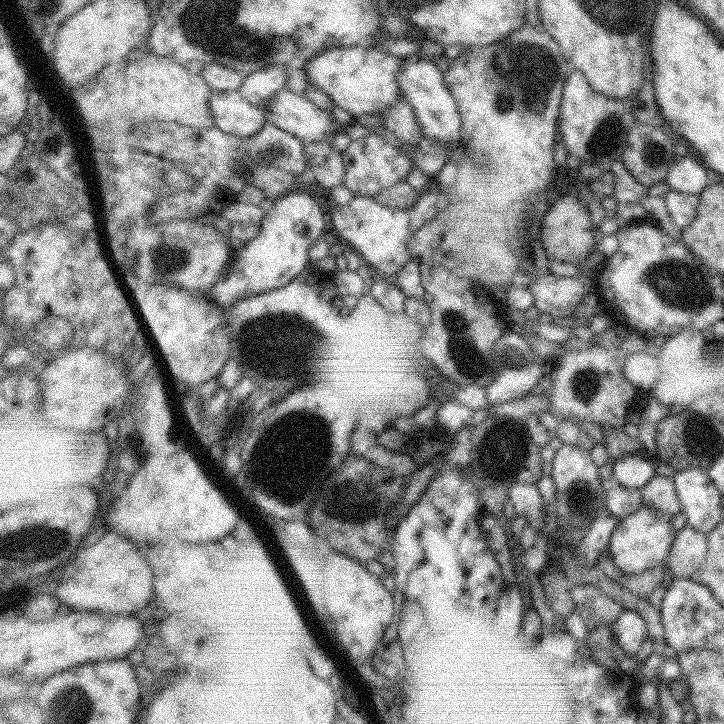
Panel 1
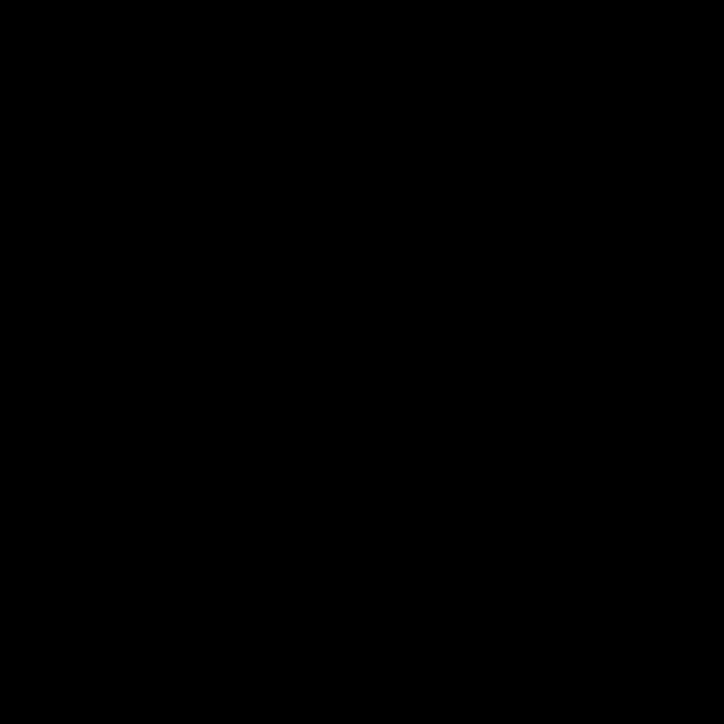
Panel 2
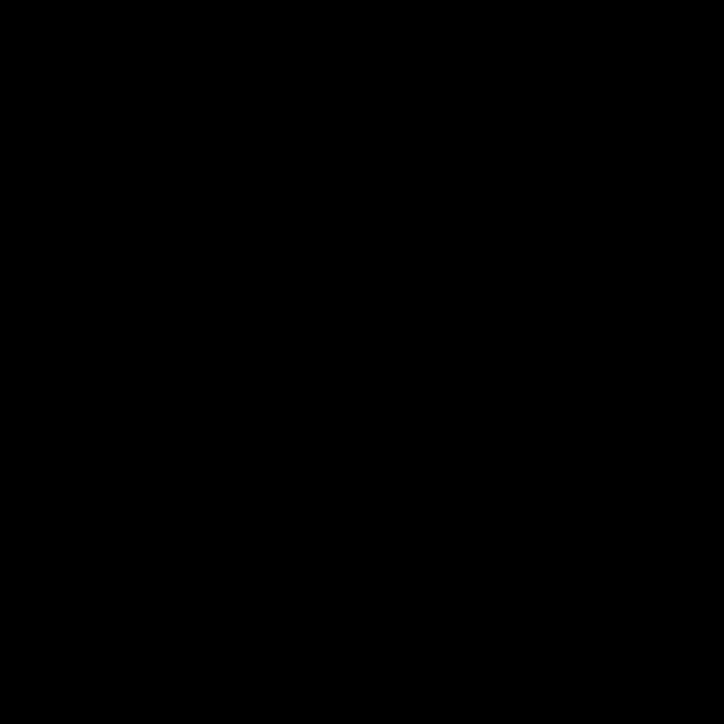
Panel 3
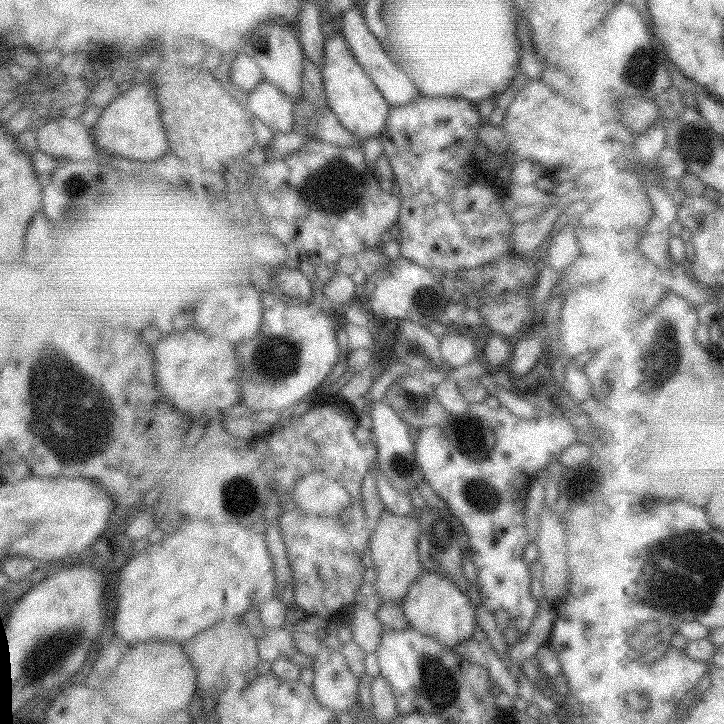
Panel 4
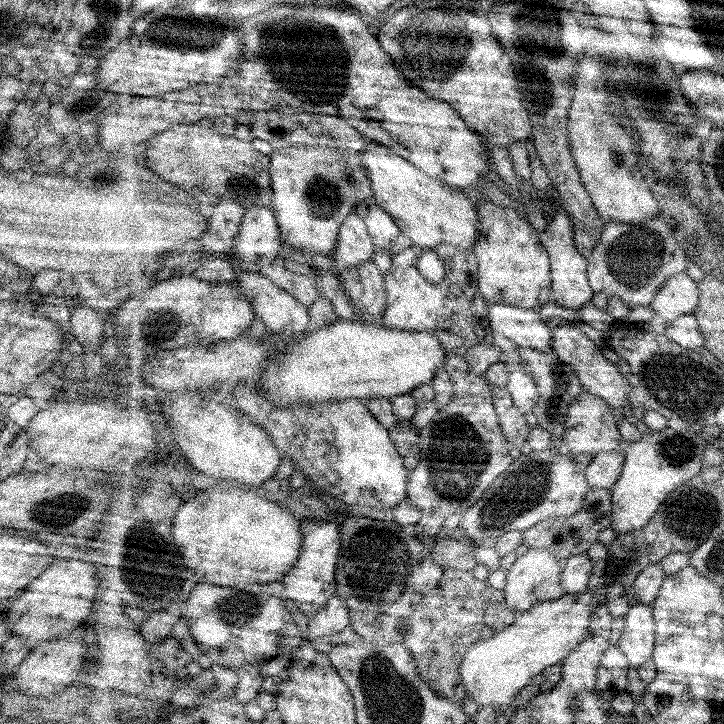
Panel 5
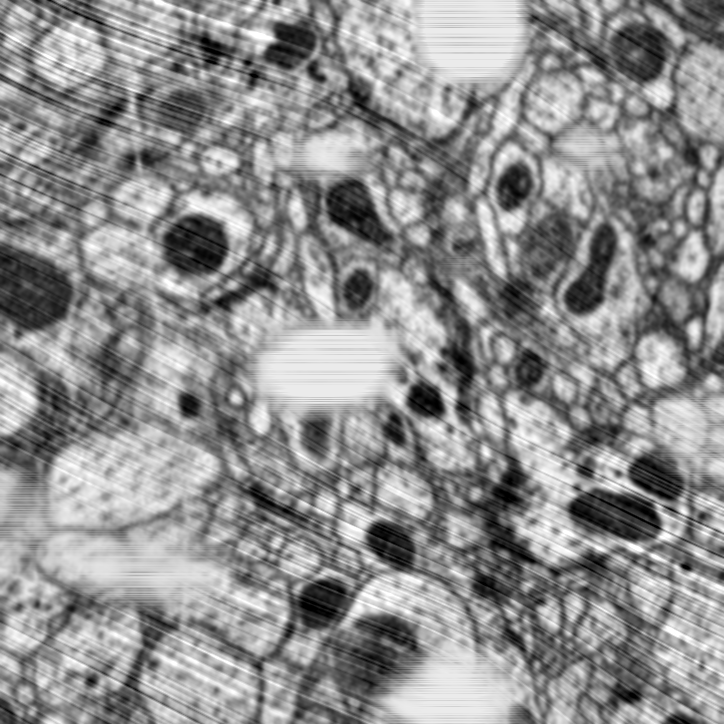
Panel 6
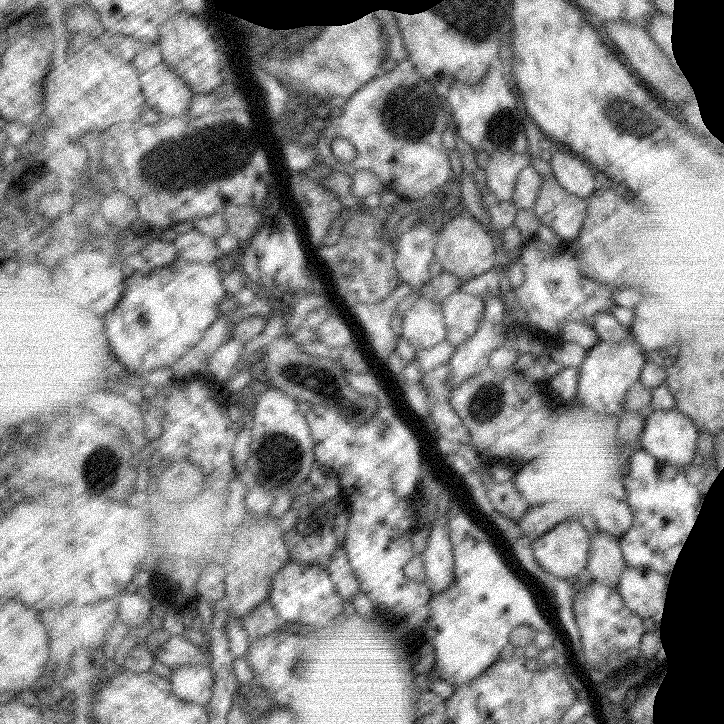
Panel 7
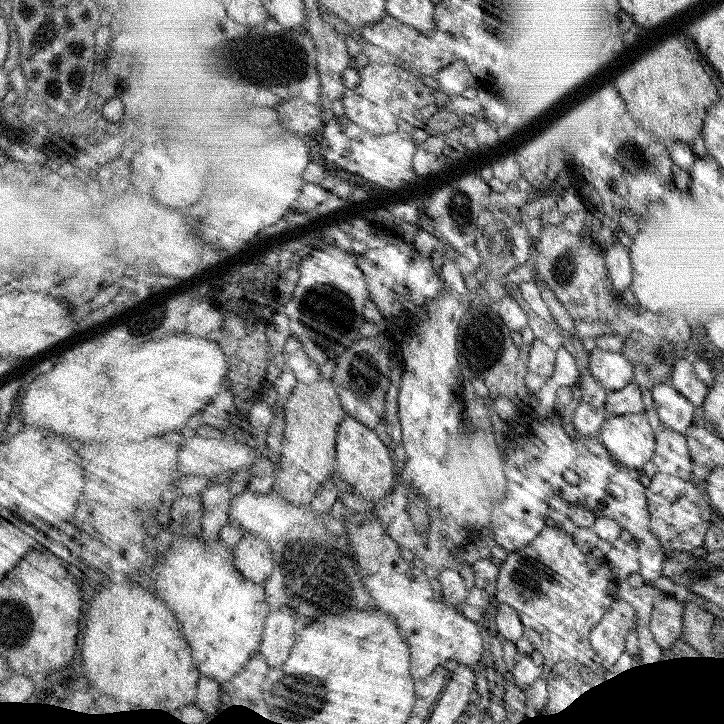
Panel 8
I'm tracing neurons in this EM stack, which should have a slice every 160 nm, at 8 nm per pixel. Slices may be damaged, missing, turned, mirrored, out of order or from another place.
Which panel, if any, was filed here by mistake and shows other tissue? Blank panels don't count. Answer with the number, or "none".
none

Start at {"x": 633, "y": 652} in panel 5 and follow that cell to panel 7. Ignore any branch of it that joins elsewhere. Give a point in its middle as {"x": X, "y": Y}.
{"x": 608, "y": 562}

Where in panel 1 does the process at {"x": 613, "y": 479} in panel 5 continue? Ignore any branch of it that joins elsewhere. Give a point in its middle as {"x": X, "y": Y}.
{"x": 643, "y": 370}

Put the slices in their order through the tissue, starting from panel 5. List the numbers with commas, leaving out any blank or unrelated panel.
5, 1, 8, 7, 4, 6

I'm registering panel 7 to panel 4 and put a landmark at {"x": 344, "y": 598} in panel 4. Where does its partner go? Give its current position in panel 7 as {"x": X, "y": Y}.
{"x": 202, "y": 582}

